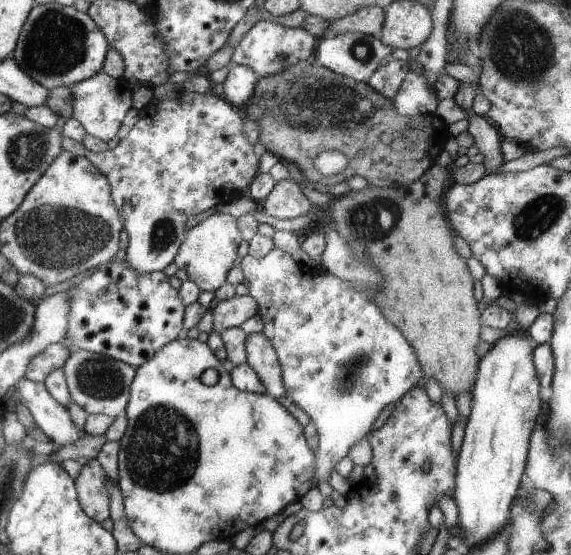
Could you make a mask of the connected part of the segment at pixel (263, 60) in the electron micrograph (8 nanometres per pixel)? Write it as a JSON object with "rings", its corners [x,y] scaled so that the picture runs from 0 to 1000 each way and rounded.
{"rings":[[[457,36],[443,43],[419,72],[419,79],[406,90],[401,115],[429,117],[455,139],[478,137],[524,108],[545,108],[555,72],[534,50],[492,47],[475,36]]]}

